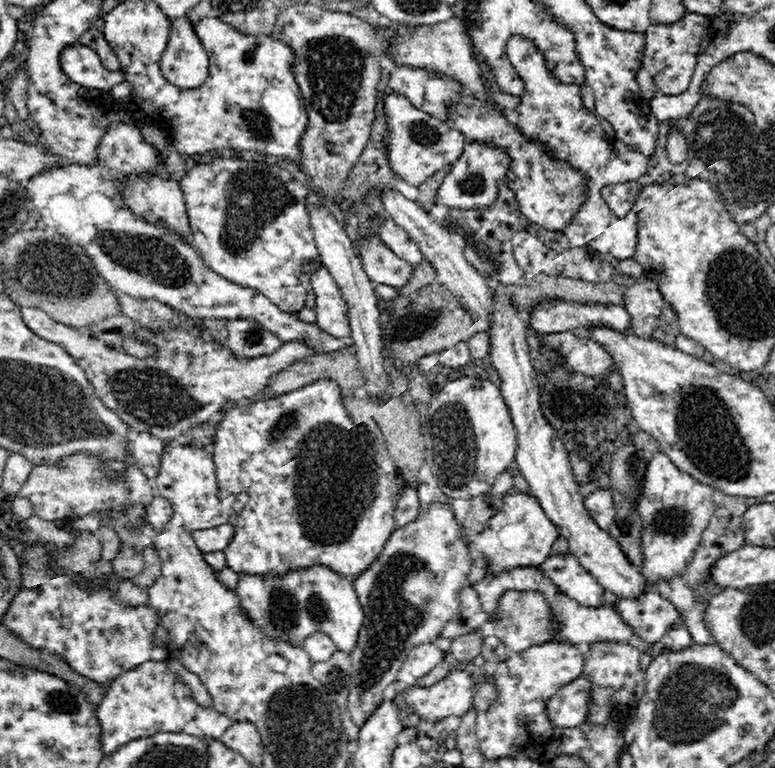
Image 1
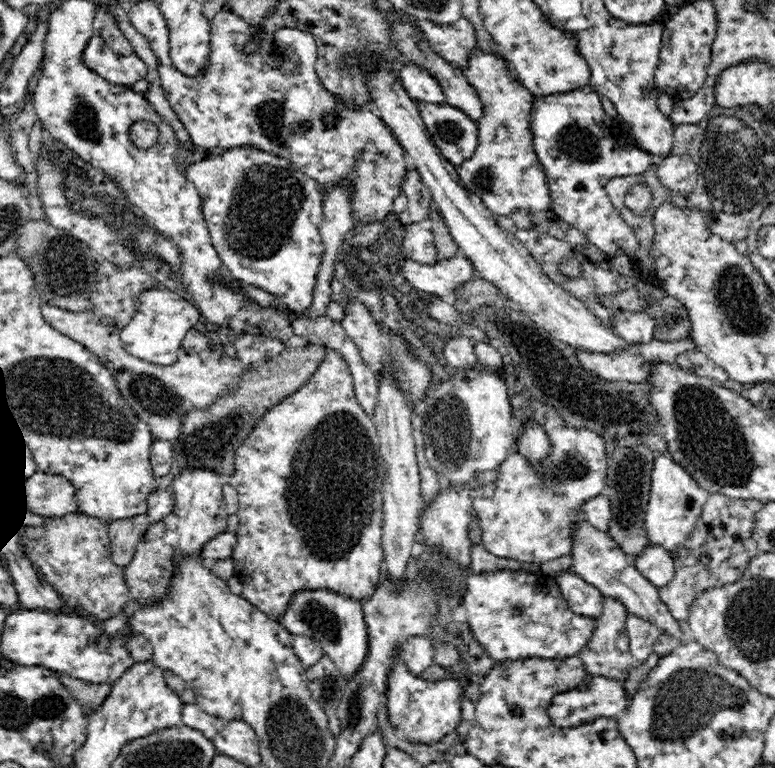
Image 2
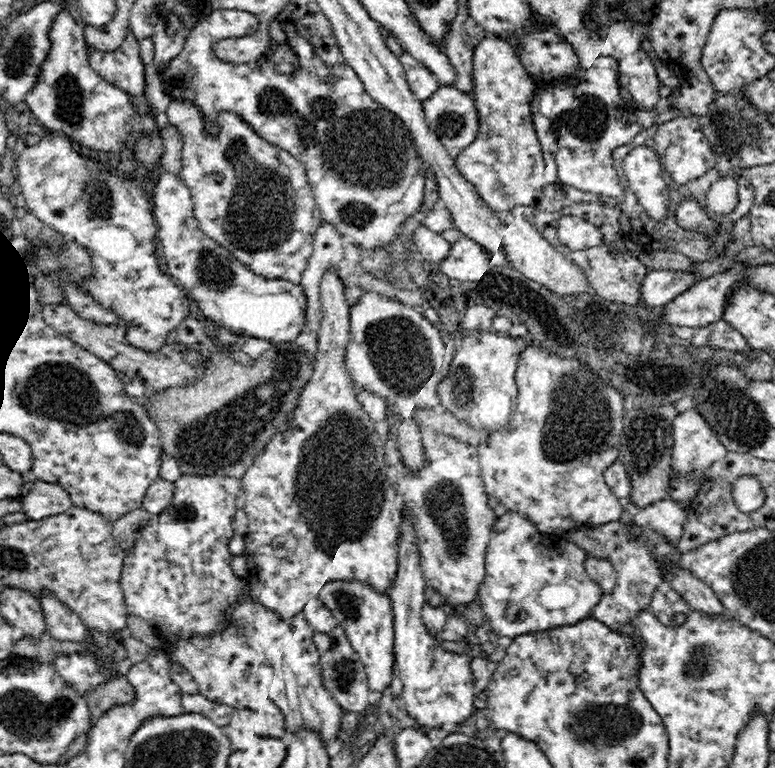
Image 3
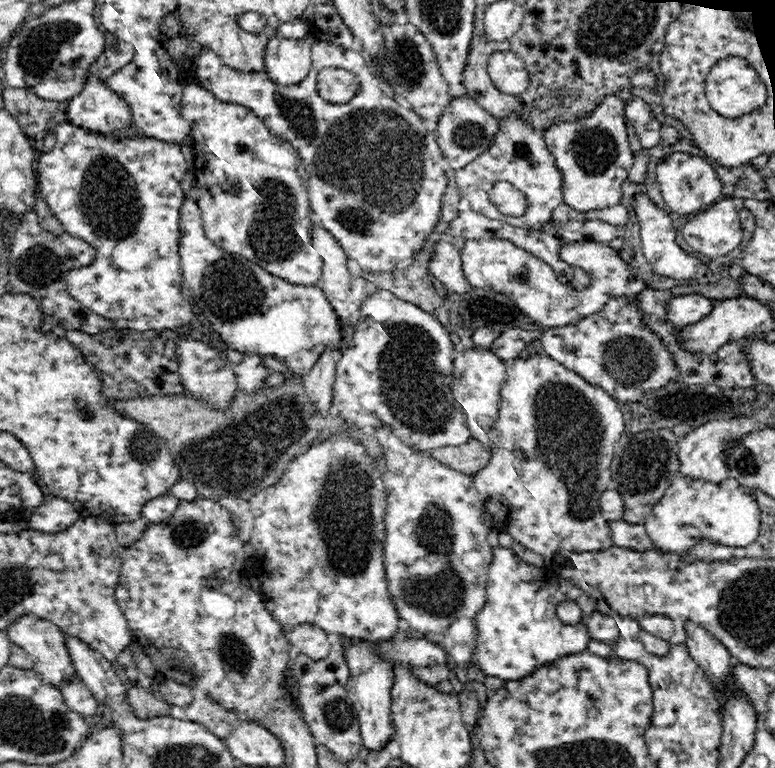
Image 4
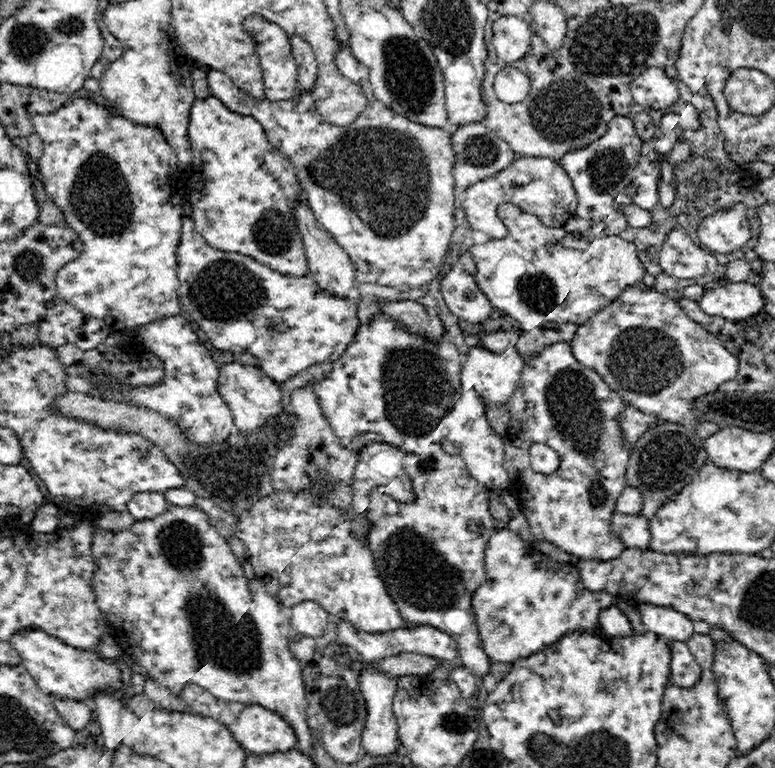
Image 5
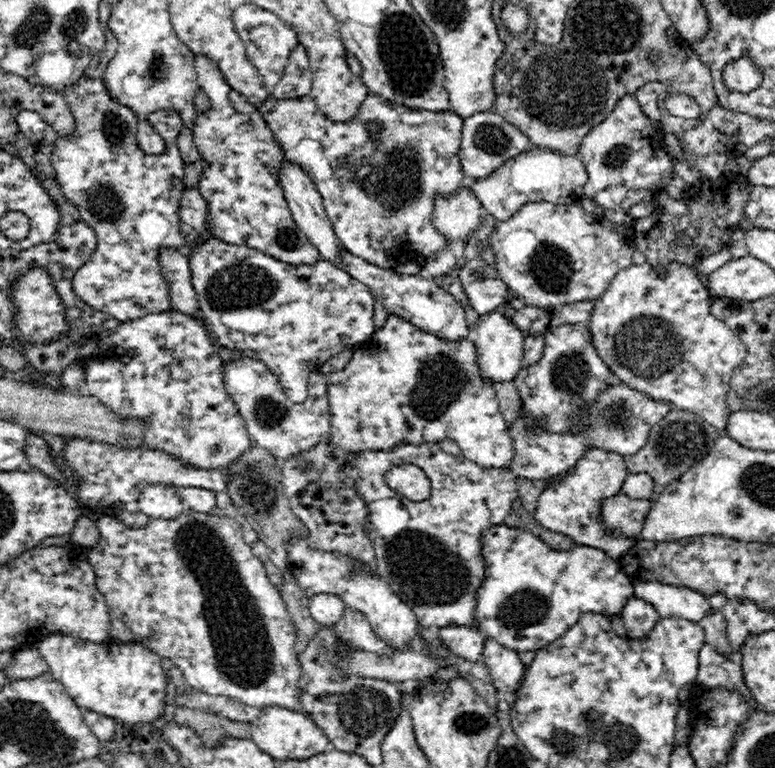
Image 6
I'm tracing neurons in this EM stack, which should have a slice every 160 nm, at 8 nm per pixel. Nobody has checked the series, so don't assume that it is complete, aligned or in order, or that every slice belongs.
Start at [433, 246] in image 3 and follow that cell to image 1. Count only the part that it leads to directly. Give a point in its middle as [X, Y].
[391, 233]

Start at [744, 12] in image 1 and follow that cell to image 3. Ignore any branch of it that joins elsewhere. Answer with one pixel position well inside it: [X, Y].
[734, 55]

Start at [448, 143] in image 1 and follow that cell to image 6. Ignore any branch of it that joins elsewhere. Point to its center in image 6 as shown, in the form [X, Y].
[489, 141]

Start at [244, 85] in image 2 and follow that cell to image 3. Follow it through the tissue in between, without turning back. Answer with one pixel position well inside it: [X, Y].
[363, 163]

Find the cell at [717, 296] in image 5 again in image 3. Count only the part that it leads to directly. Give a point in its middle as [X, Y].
[659, 288]

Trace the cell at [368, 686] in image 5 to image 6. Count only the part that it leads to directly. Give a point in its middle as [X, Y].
[401, 756]

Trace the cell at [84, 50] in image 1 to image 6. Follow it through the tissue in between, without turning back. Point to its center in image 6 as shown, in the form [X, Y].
[153, 70]

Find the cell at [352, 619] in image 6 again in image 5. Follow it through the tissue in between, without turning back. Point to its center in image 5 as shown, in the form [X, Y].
[431, 554]

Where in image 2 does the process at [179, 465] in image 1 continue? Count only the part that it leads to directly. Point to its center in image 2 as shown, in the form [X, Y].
[200, 514]

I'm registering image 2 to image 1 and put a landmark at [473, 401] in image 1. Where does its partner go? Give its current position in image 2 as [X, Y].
[466, 406]

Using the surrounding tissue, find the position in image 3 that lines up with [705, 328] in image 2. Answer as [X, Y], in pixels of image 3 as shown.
[709, 290]

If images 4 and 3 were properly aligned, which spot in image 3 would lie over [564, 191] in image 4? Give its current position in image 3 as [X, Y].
[570, 164]

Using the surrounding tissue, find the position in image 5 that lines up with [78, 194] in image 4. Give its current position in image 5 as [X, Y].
[67, 193]

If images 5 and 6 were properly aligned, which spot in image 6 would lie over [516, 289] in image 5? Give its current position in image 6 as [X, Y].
[521, 271]

